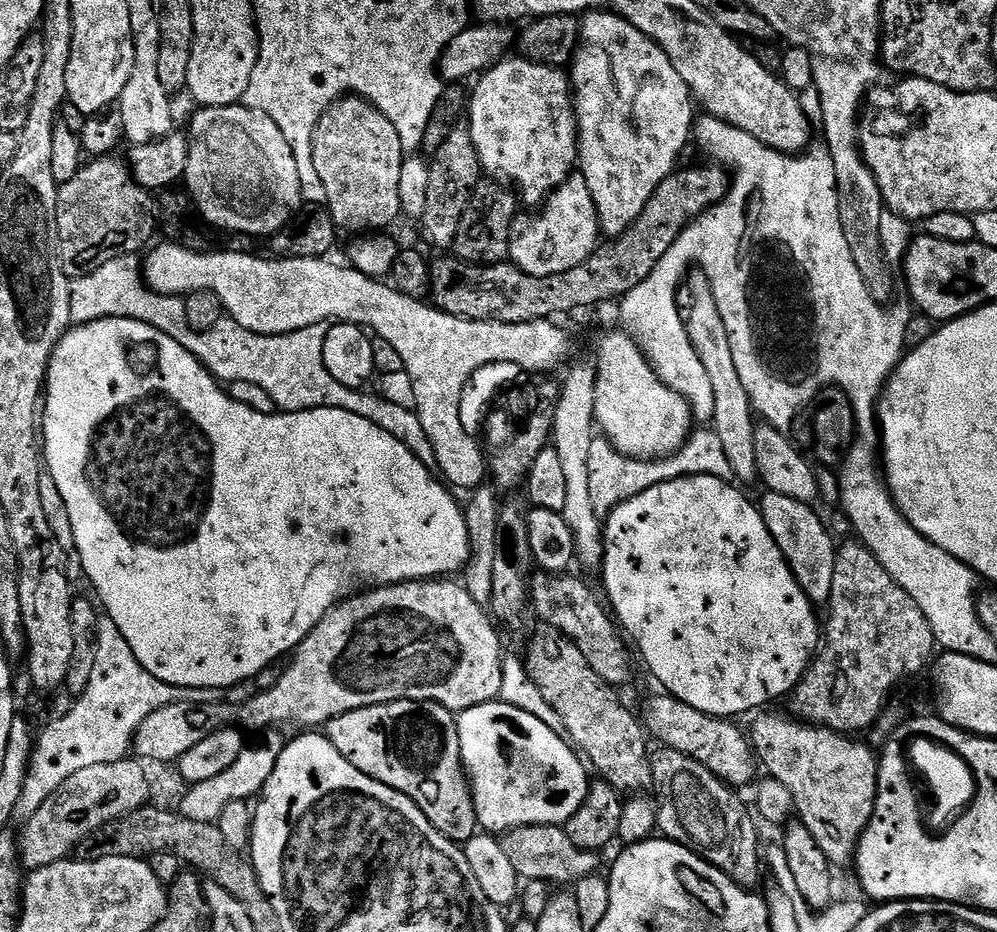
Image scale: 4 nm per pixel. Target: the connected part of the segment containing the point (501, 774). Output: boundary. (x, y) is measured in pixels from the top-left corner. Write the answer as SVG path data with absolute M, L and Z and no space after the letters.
M493 702L459 713L456 725L464 767L472 785L476 819L485 833L507 834L539 824L563 826L584 805L590 787L585 761L561 733L550 730L550 726L534 718L534 714L526 714L526 710L518 710L518 706Z

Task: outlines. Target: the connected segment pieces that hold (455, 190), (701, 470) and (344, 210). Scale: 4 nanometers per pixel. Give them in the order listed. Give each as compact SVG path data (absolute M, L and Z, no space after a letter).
M459 126L430 162L430 202L426 202L422 227L425 238L434 247L451 249L455 245L464 212L471 204L474 193L481 187L480 176L482 169L472 134L467 127Z
M711 430L693 431L689 441L680 451L666 460L635 460L624 456L607 438L598 438L590 446L590 502L600 517L607 517L620 504L662 482L680 480L683 476L713 476L731 481L730 461L718 434Z
M347 96L338 100L329 108L329 110L319 120L318 126L315 128L314 138L312 139L312 153L314 154L315 169L320 177L326 194L326 207L332 216L339 231L356 232L352 234L374 234L385 231L386 227L394 223L396 218L400 218L401 210L401 194L399 191L399 183L401 182L402 166L406 159L406 144L398 136L398 130L394 129L394 124L371 103L360 97Z

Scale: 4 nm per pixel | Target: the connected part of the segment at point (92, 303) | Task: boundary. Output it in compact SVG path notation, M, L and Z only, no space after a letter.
M136 254L114 258L114 262L106 262L106 266L98 266L98 270L94 270L90 275L72 280L70 287L72 290L70 314L73 325L96 323L99 320L112 318L130 318L138 322L146 322L150 326L162 330L162 334L166 334L174 342L181 344L190 354L199 358L217 380L228 384L254 382L254 386L262 386L262 390L266 390L266 394L270 394L270 398L274 398L277 409L286 412L305 412L315 408L341 408L350 414L358 414L362 418L374 422L374 426L382 426L382 430L386 430L386 434L394 434L394 438L398 438L398 442L402 442L402 446L406 446L406 450L414 453L433 474L439 473L440 467L438 458L434 454L434 446L430 442L430 438L426 438L426 430L422 430L422 422L415 410L394 406L394 402L386 402L379 394L372 395L373 397L364 396L368 394L334 382L330 370L326 370L324 361L328 324L315 324L301 332L291 332L289 336L263 336L238 326L238 322L224 318L213 331L195 332L186 318L186 306L181 297L159 296L144 283L142 260Z

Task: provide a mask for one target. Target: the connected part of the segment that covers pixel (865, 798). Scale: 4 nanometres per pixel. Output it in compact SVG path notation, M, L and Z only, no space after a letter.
M791 715L785 716L764 716L756 725L753 726L752 732L750 728L750 739L752 741L753 749L758 757L759 763L762 765L769 777L778 782L782 782L782 786L786 786L786 790L790 790L790 794L794 798L797 817L799 821L806 826L810 834L814 835L814 840L818 846L822 846L822 854L826 854L826 858L833 866L840 866L840 864L851 865L857 856L857 849L860 847L860 839L866 830L870 818L874 814L874 806L877 800L877 778L879 776L879 761L876 754L872 754L871 750L862 745L856 744L846 737L843 733L830 731L828 728L817 728L811 724L803 723Z

